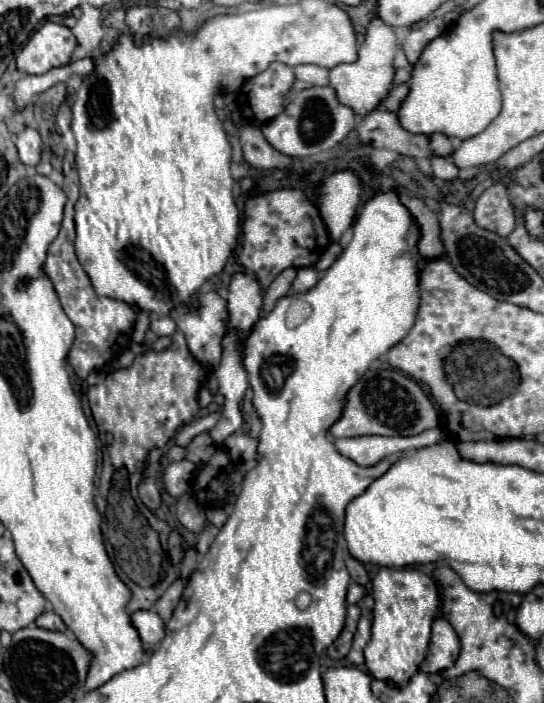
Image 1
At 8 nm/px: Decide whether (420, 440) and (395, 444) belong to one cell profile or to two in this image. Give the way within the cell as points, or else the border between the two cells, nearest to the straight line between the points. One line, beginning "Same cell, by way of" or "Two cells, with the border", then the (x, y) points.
Same cell, by way of (407, 443)

